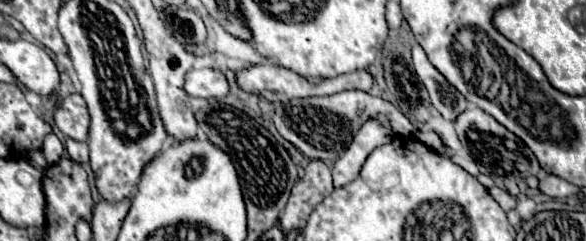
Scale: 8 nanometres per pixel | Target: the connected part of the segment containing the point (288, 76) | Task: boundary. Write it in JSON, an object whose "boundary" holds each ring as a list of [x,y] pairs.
{"boundary":[[[263,63],[245,71],[237,73],[237,81],[241,85],[243,91],[247,93],[257,93],[261,97],[265,97],[267,101],[279,101],[279,103],[287,103],[295,97],[313,97],[313,95],[333,95],[339,91],[347,91],[347,89],[359,89],[359,91],[369,91],[373,85],[373,77],[367,71],[353,71],[347,75],[339,75],[333,79],[307,79],[303,75],[297,75],[291,69],[285,67],[277,67],[273,63]]]}

